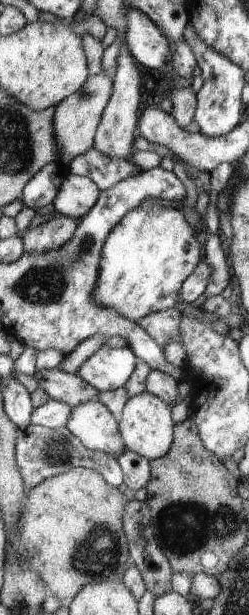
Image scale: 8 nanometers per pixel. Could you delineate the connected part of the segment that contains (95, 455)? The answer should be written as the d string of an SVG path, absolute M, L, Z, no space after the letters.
M30 423L25 429L19 430L16 438L16 463L23 473L24 483L28 489L39 486L47 478L67 473L73 468L99 472L109 484L115 487L119 487L124 482L124 470L115 456L86 448L67 426L51 429Z

